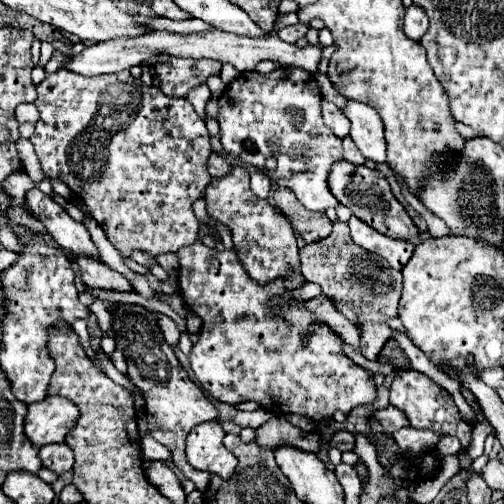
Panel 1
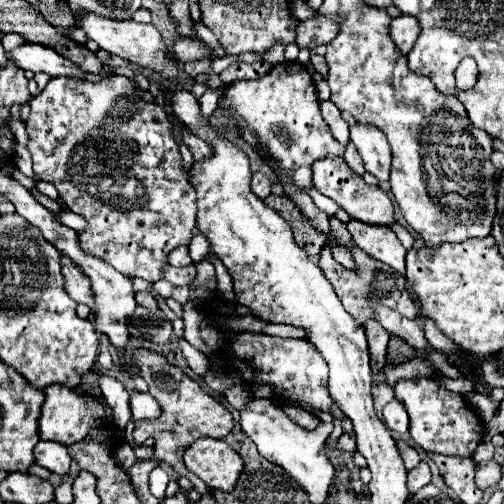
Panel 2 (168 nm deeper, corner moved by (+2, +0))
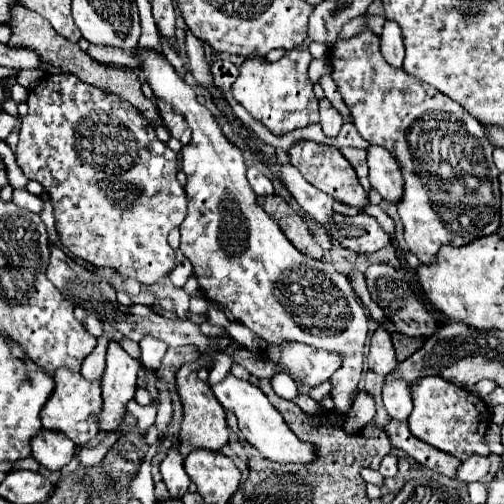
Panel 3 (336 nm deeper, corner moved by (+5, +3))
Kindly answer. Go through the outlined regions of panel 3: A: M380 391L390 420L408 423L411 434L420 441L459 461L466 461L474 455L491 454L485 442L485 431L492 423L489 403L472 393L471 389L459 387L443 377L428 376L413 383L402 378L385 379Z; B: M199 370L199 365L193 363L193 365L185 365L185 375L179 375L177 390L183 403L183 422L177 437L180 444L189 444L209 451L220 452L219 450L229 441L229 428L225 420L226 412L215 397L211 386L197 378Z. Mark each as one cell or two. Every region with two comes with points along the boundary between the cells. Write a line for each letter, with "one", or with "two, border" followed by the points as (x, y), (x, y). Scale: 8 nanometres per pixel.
A: two, border (410, 383), (412, 409), (406, 421)
B: one

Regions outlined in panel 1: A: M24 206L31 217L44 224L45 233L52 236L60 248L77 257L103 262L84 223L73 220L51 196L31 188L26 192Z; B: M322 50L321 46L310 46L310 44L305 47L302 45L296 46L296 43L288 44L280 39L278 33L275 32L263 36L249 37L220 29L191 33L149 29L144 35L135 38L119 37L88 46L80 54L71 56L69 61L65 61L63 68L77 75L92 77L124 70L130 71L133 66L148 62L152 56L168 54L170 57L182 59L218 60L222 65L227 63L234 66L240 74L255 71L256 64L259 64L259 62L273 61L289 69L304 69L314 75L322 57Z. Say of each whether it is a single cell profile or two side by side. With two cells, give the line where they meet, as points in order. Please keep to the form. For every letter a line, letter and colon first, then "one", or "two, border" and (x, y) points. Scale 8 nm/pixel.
A: one
B: one

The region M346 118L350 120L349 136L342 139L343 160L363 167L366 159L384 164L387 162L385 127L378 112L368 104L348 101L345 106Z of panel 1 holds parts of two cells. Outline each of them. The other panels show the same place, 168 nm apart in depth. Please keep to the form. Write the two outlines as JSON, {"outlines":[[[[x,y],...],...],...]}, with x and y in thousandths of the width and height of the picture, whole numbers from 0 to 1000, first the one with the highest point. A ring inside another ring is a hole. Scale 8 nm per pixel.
{"outlines":[[[[690,200],[685,210],[687,234],[694,238],[694,274],[722,313],[762,325],[768,321],[764,252],[750,222],[730,206]]],[[[692,270],[679,276],[681,284],[681,317],[688,317],[692,325],[706,327],[708,331],[720,331],[726,313],[718,308],[718,302],[710,298],[702,278]]]]}

